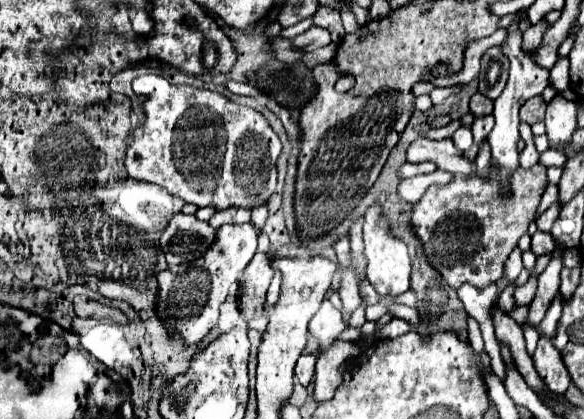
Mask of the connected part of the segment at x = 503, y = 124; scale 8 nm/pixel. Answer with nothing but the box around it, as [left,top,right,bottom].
[488,20,550,186]

